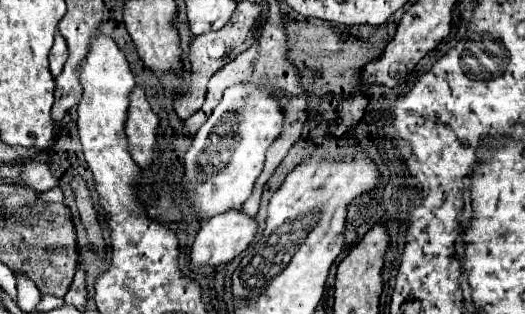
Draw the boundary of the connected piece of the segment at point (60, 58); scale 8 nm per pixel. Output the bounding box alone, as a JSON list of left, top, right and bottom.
[48,33,68,77]

